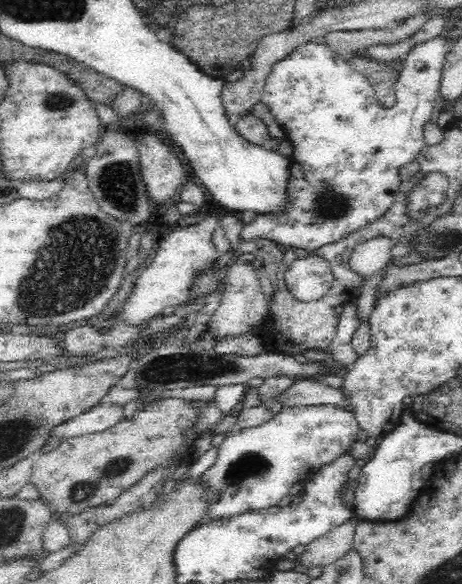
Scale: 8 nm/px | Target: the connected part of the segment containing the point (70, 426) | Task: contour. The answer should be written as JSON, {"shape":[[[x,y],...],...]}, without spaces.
{"shape":[[[104,401],[82,415],[67,419],[54,429],[54,437],[66,439],[90,433],[105,431],[112,424],[123,419],[123,408],[118,404]]]}

